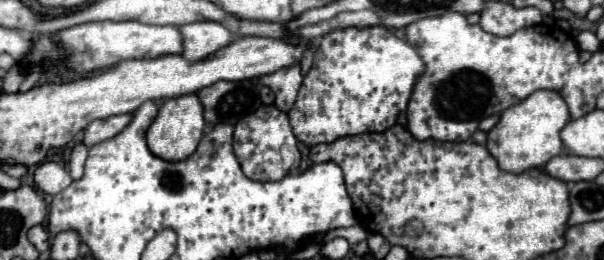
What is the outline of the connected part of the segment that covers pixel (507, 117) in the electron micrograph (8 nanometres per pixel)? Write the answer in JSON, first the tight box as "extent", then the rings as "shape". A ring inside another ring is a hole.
{"extent":[486,90,568,172],"shape":[[[536,90],[526,100],[502,112],[498,124],[488,132],[486,148],[504,172],[524,172],[530,168],[542,168],[550,158],[562,152],[560,130],[568,120],[568,106],[564,104],[558,92]]]}

